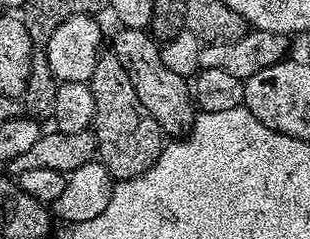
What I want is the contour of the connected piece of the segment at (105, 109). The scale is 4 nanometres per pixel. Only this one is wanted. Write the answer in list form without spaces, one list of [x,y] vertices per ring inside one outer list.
[[[112,51],[102,52],[97,58],[95,71],[87,84],[95,97],[96,115],[93,116],[91,129],[97,138],[99,161],[117,181],[126,181],[146,173],[163,148],[162,124],[143,107],[142,100],[135,95],[130,76]]]

